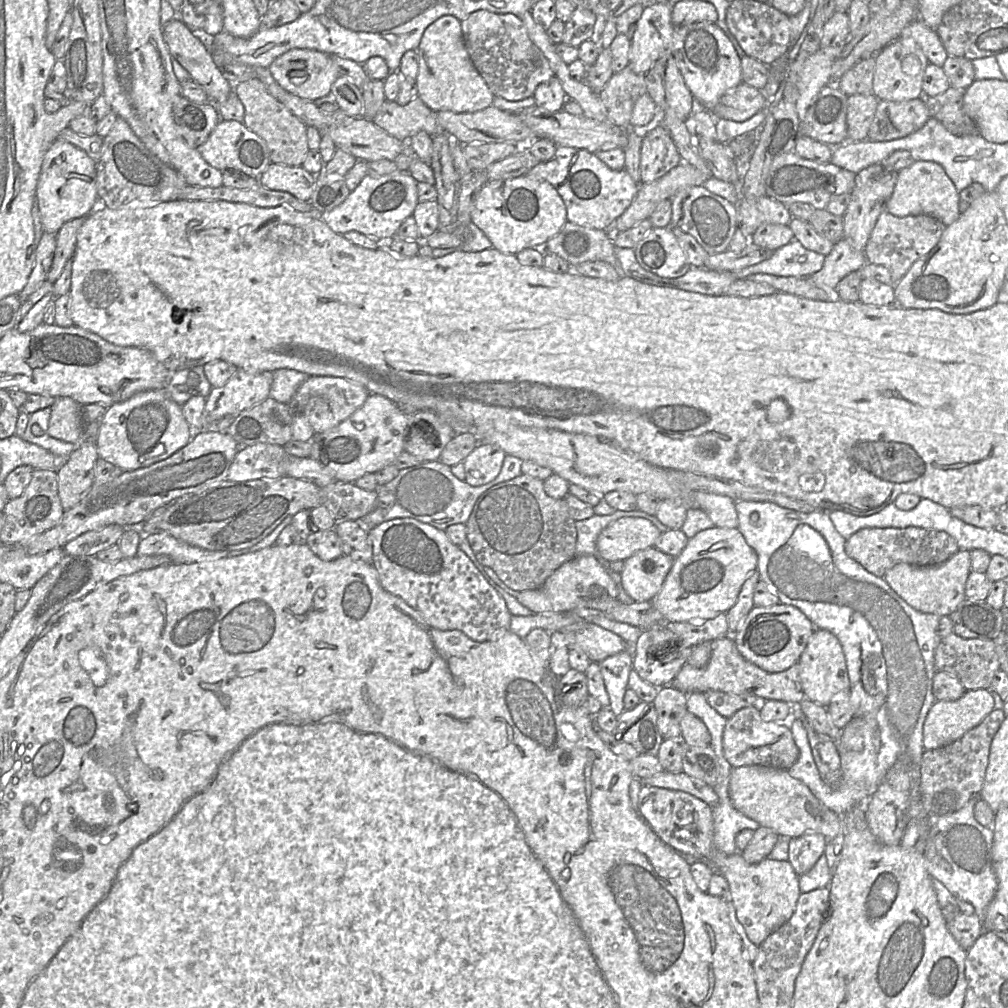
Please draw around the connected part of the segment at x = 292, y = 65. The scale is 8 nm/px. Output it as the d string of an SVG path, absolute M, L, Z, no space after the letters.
M294 48L276 58L269 66L270 73L274 80L288 93L308 101L314 101L318 98L328 95L331 86L340 76L339 68L329 54L310 49Z

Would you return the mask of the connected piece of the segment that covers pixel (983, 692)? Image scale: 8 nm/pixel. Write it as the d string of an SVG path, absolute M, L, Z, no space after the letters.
M990 689L966 690L955 701L938 701L927 713L923 725L923 747L933 750L944 747L962 737L968 730L976 727L994 710L994 698Z

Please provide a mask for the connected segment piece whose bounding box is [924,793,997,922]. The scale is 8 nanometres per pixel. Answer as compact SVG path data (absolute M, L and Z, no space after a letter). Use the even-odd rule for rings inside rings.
M980 793L972 796L958 811L933 818L924 857L930 876L941 882L956 900L970 903L982 922L985 911L996 893L997 879L991 860L993 830L991 827L982 826L974 817L974 806L979 799Z

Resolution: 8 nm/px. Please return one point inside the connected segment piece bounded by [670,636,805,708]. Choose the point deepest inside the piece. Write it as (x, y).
(728, 671)

